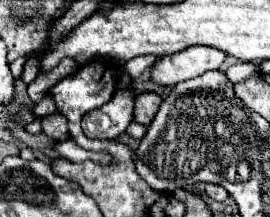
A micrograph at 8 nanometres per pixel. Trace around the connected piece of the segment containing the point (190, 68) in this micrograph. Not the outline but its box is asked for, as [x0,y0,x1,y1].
[151,47,227,85]

